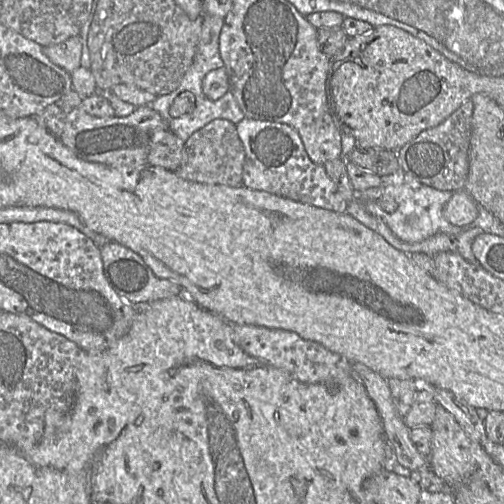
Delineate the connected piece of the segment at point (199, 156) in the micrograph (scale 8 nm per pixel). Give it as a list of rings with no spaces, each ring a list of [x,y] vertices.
[[[224,119],[209,122],[183,144],[183,159],[175,173],[181,178],[210,185],[241,186],[245,151],[236,125]]]

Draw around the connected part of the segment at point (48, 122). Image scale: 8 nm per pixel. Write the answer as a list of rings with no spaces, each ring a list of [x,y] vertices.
[[[71,89],[36,116],[30,117],[35,117],[40,125],[85,161],[121,170],[134,170],[148,164],[147,156],[154,137],[168,130],[166,122],[159,113],[145,105],[136,107],[125,117],[95,117],[82,109],[82,100],[76,91]]]

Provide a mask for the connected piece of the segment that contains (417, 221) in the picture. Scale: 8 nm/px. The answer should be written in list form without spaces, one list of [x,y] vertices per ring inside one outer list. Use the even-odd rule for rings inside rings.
[[[400,168],[391,175],[380,177],[382,181],[379,186],[356,192],[360,194],[378,190],[384,192],[384,195],[391,196],[385,206],[387,213],[381,210],[378,204],[376,205],[376,217],[384,221],[393,234],[402,241],[409,243],[420,242],[437,233],[457,236],[469,230],[475,221],[482,218],[483,207],[479,207],[478,216],[472,223],[465,226],[452,225],[444,218],[443,207],[456,191],[441,191],[425,185],[418,189],[409,188],[405,183],[405,173]]]

